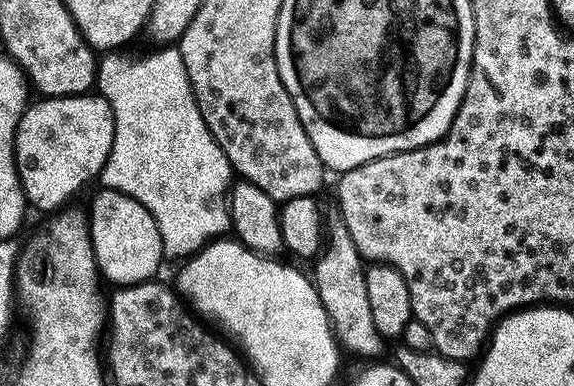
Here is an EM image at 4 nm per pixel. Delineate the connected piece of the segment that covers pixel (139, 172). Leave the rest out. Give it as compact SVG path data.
M162 47L159 53L150 53L139 61L122 56L126 55L103 56L97 76L97 88L110 101L116 123L115 145L100 181L105 188L120 191L152 211L152 219L156 219L156 227L160 227L164 239L167 258L189 259L210 242L231 232L229 196L236 174L200 115L181 48Z

